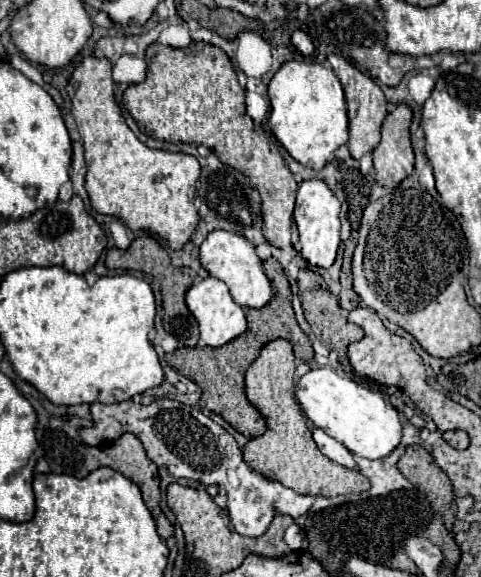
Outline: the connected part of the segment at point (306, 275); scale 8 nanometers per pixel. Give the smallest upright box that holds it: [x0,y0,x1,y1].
[298,270,364,354]

